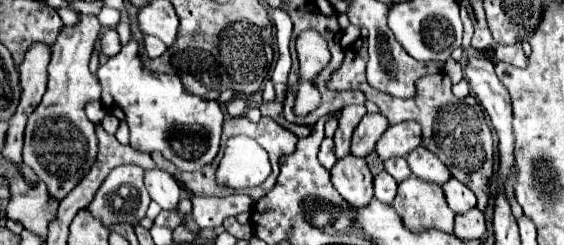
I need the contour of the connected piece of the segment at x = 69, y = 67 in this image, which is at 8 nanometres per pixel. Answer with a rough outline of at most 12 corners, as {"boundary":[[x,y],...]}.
{"boundary":[[100,21],[62,29],[22,153],[56,199],[96,161]]}

